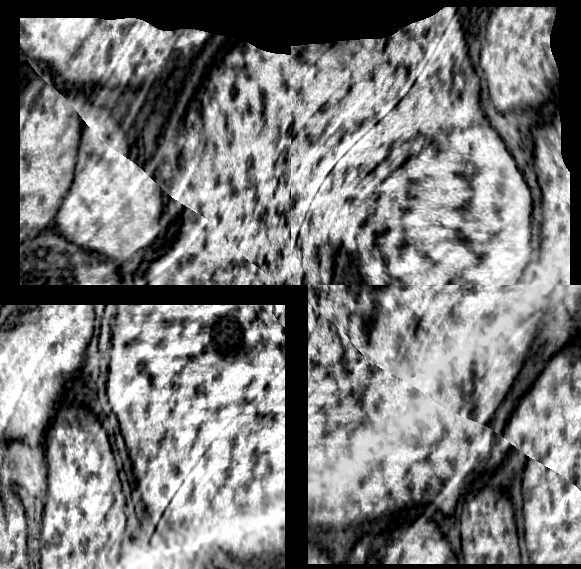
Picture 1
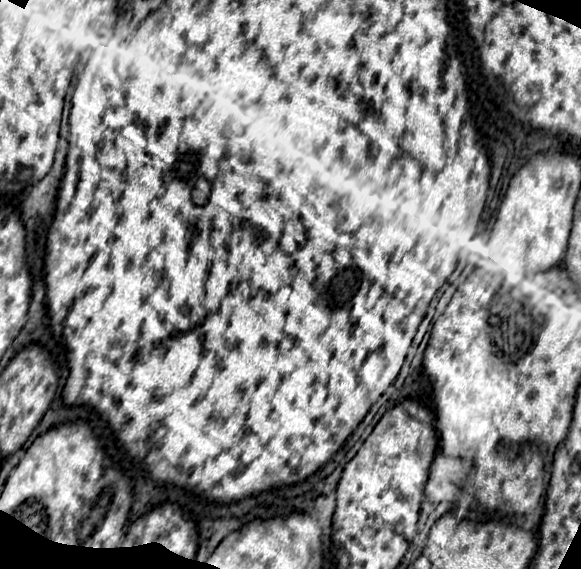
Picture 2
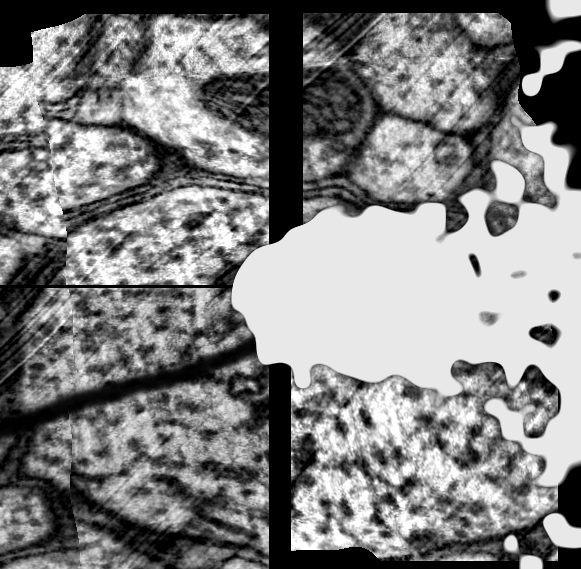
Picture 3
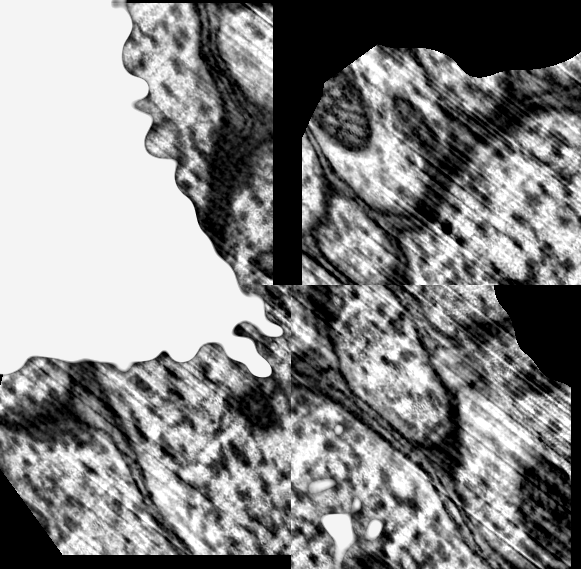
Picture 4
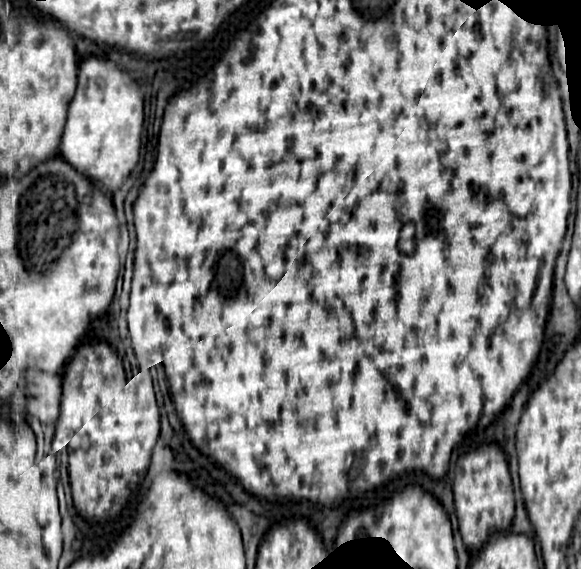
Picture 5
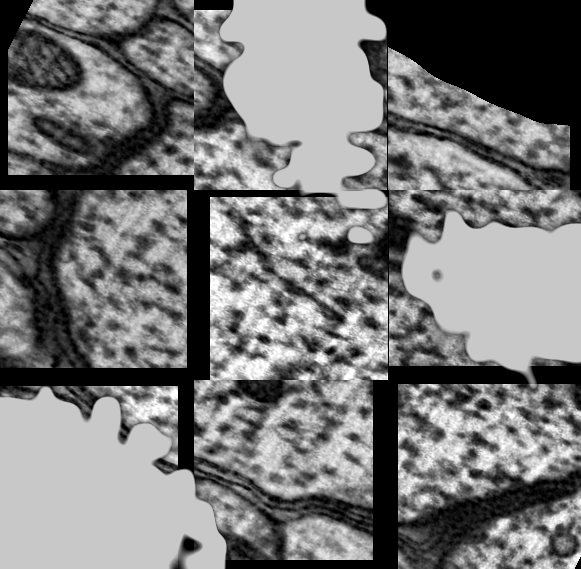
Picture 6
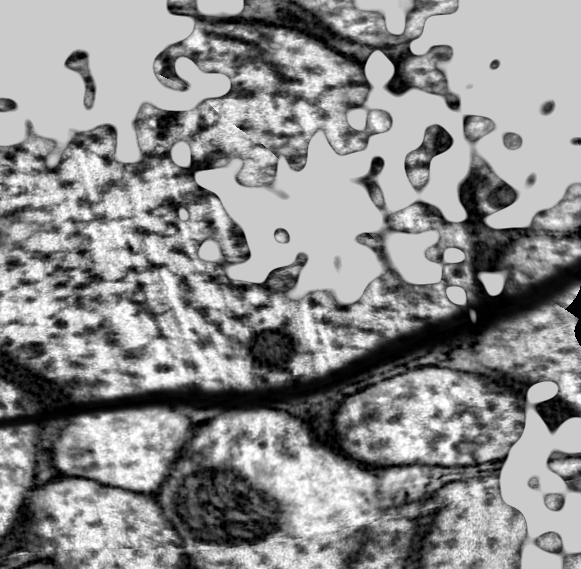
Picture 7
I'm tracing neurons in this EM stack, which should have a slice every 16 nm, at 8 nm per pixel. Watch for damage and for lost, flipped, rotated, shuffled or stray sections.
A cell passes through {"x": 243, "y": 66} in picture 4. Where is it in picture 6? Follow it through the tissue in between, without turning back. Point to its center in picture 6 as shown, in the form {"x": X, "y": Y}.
{"x": 321, "y": 554}

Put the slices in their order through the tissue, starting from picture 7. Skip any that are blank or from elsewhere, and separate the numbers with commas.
7, 3, 5, 2, 4, 6, 1

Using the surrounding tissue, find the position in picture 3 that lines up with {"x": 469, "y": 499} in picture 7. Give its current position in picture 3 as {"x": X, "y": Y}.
{"x": 41, "y": 83}

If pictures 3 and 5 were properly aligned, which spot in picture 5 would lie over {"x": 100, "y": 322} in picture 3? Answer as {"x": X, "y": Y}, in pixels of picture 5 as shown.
{"x": 289, "y": 410}

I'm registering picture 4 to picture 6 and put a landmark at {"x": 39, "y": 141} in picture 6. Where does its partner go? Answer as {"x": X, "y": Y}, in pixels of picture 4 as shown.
{"x": 419, "y": 100}

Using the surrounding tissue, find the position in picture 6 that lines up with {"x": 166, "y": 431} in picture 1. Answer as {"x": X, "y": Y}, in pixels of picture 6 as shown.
{"x": 150, "y": 397}

